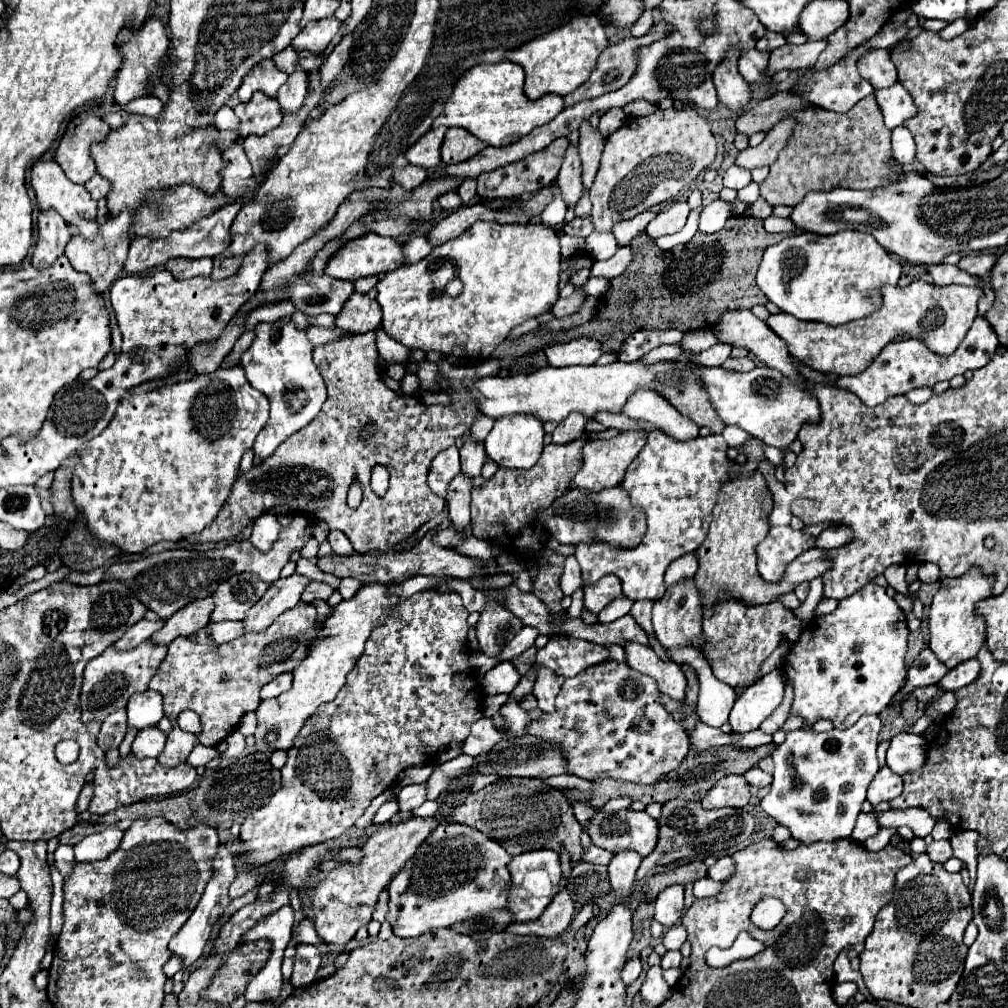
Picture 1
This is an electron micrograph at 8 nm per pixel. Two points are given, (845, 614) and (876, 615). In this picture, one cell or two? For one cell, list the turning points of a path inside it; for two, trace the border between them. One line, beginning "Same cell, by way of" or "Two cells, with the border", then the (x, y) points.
Same cell, by way of (865, 611)

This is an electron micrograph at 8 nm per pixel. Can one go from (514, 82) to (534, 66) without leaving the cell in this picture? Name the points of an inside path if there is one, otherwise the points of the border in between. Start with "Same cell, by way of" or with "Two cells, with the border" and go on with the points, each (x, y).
Two cells, with the border (507, 60), (518, 63), (518, 65), (524, 68), (524, 89), (525, 94), (530, 99), (536, 100), (547, 94), (561, 95), (563, 98)

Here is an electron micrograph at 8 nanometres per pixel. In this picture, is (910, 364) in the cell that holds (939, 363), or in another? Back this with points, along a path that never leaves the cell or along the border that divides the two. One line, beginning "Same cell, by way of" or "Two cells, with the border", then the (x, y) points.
Same cell, by way of (924, 366)

